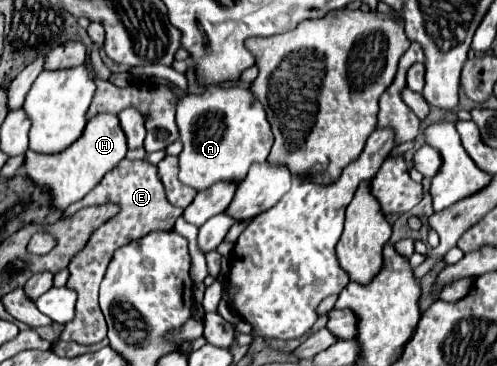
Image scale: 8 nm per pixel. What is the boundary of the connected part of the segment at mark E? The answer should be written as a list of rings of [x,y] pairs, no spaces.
[[[145,160],[119,162],[119,166],[115,166],[115,170],[111,170],[111,172],[107,172],[105,178],[99,182],[99,186],[95,186],[95,190],[91,190],[85,197],[87,198],[71,204],[63,212],[63,218],[67,218],[81,208],[87,208],[87,206],[103,206],[103,204],[119,206],[119,212],[113,218],[109,218],[107,222],[103,222],[91,234],[91,238],[87,240],[83,250],[79,254],[75,254],[68,265],[70,276],[67,285],[73,285],[77,291],[77,301],[75,318],[63,326],[63,332],[67,332],[65,334],[67,340],[75,340],[79,344],[97,344],[107,336],[107,324],[105,324],[105,318],[99,308],[99,282],[105,276],[105,268],[107,268],[113,252],[117,248],[149,234],[151,230],[171,230],[175,226],[175,220],[183,214],[183,210],[169,204],[169,200],[165,198],[165,192],[163,192],[163,184],[157,176],[157,166],[153,166]]]

